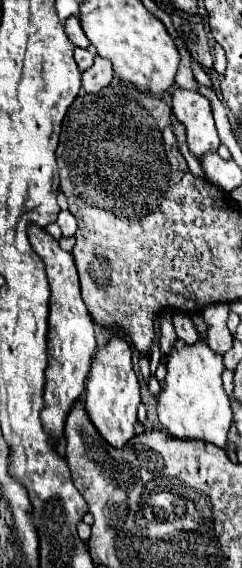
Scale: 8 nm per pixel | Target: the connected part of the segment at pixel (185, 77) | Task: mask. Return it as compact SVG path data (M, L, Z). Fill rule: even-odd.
M180 46L180 68L178 68L178 74L176 74L176 84L180 88L188 88L188 90L198 90L198 82L192 74L192 58L188 54L188 50L184 46Z

